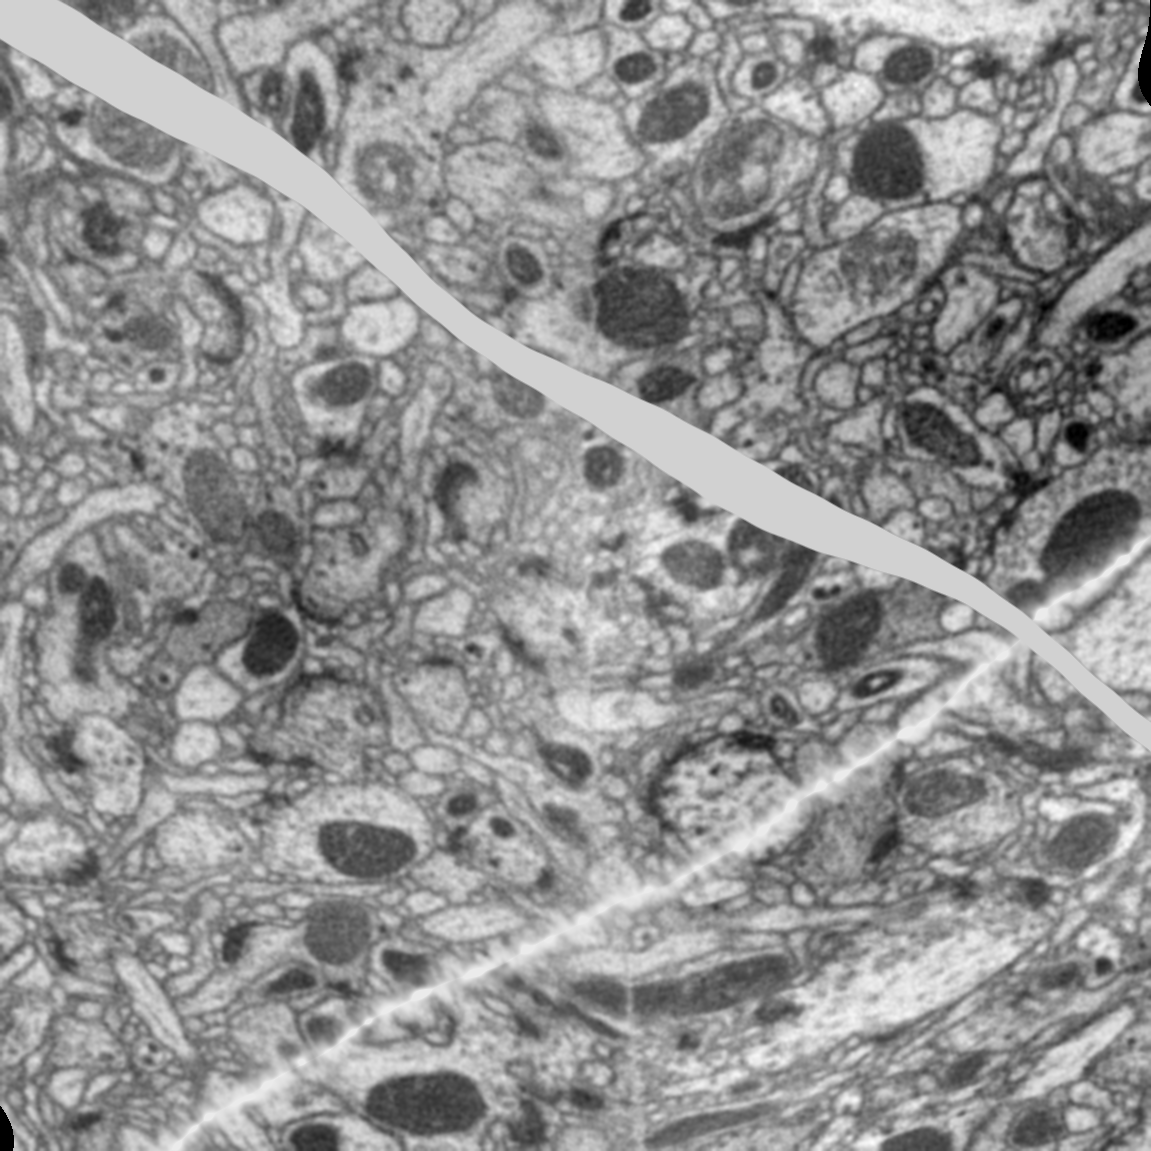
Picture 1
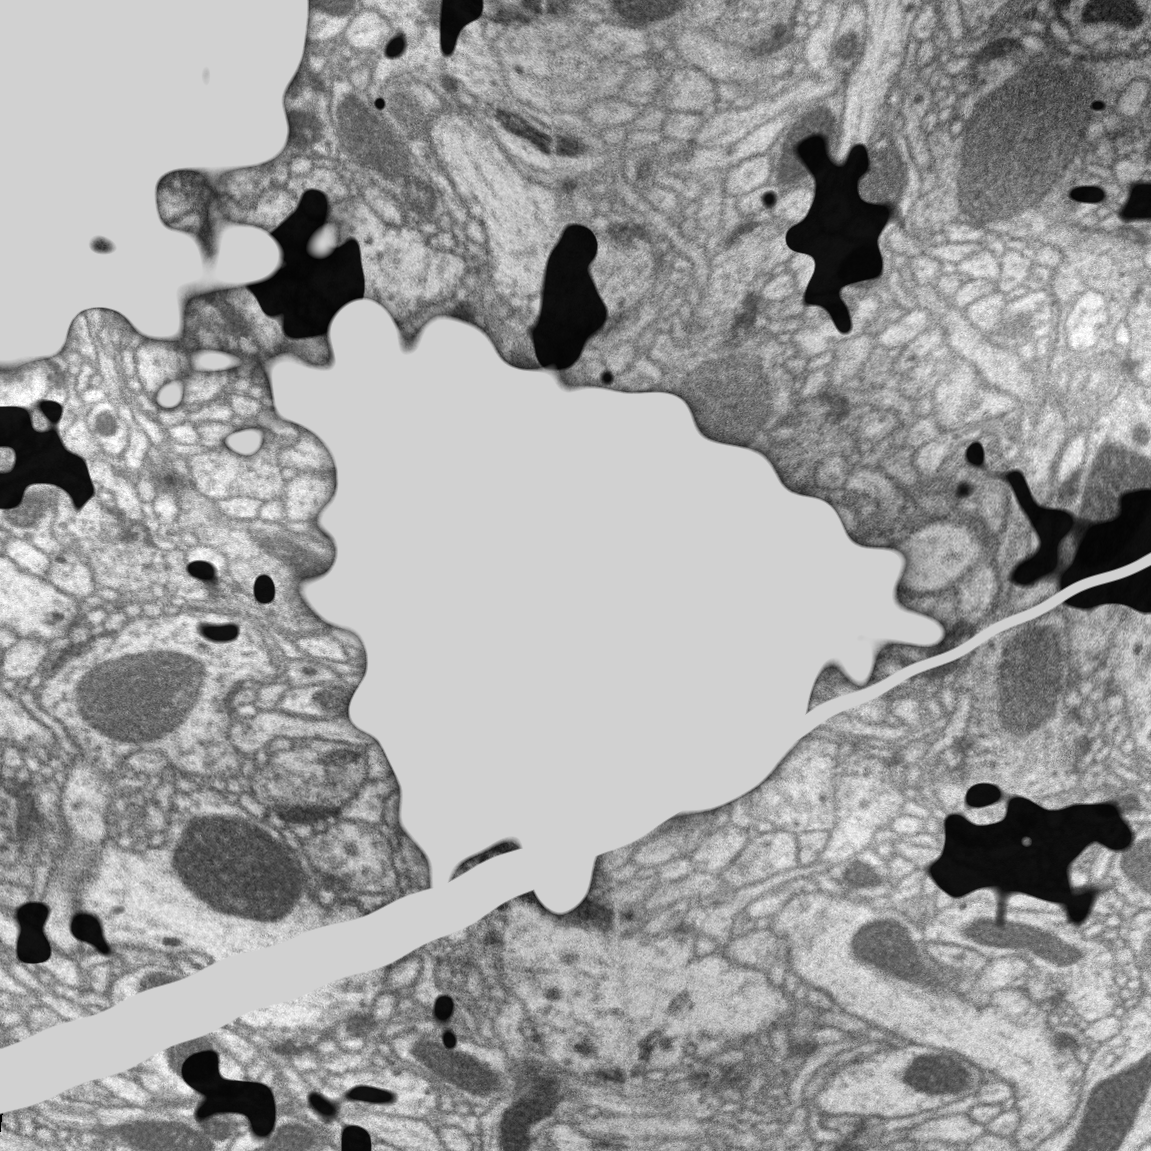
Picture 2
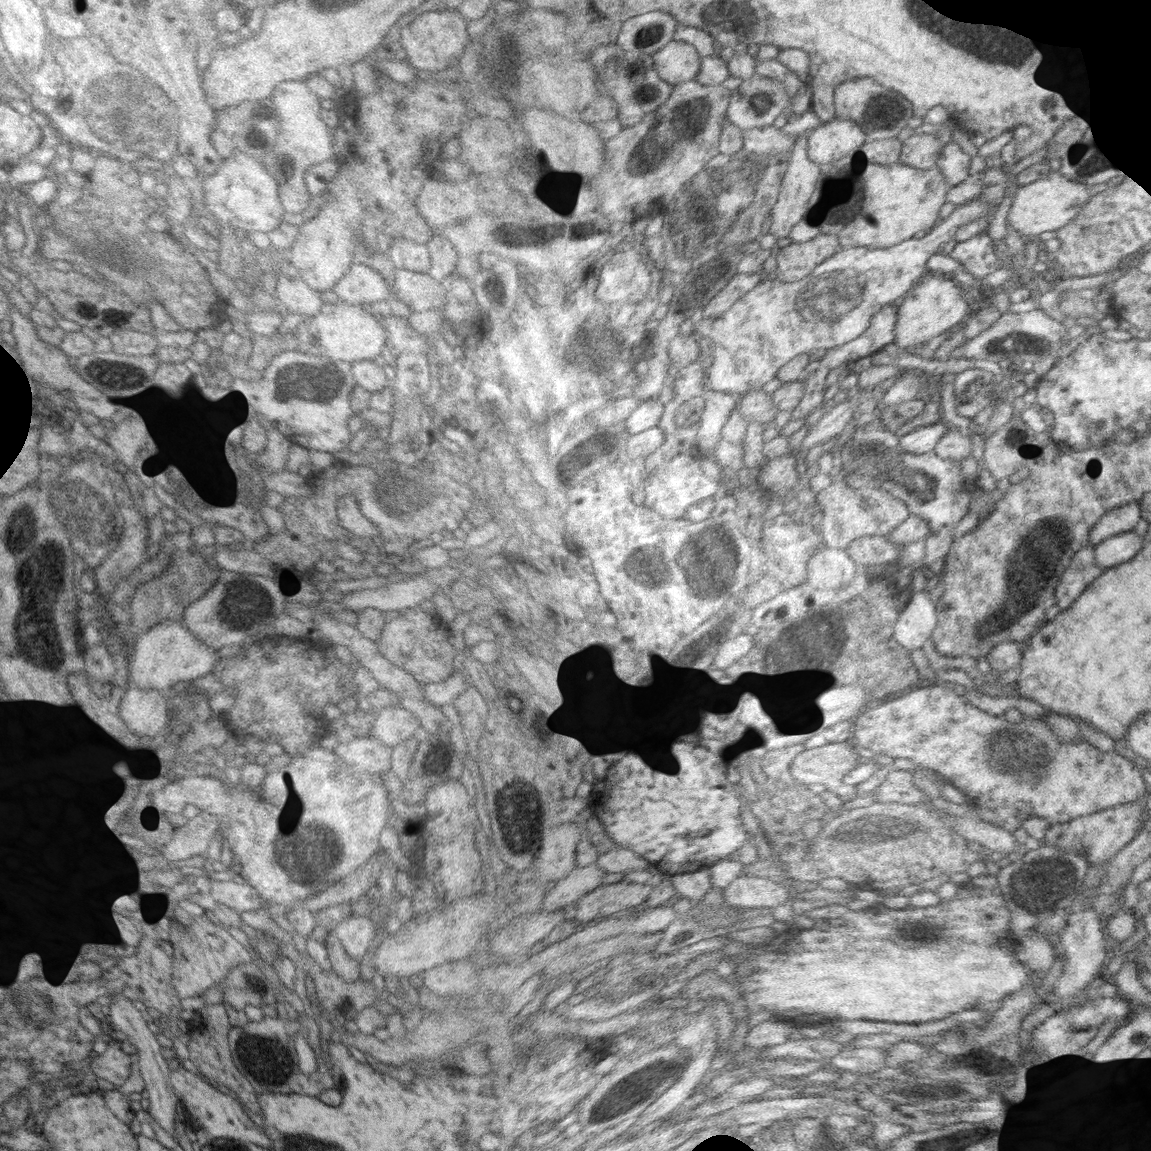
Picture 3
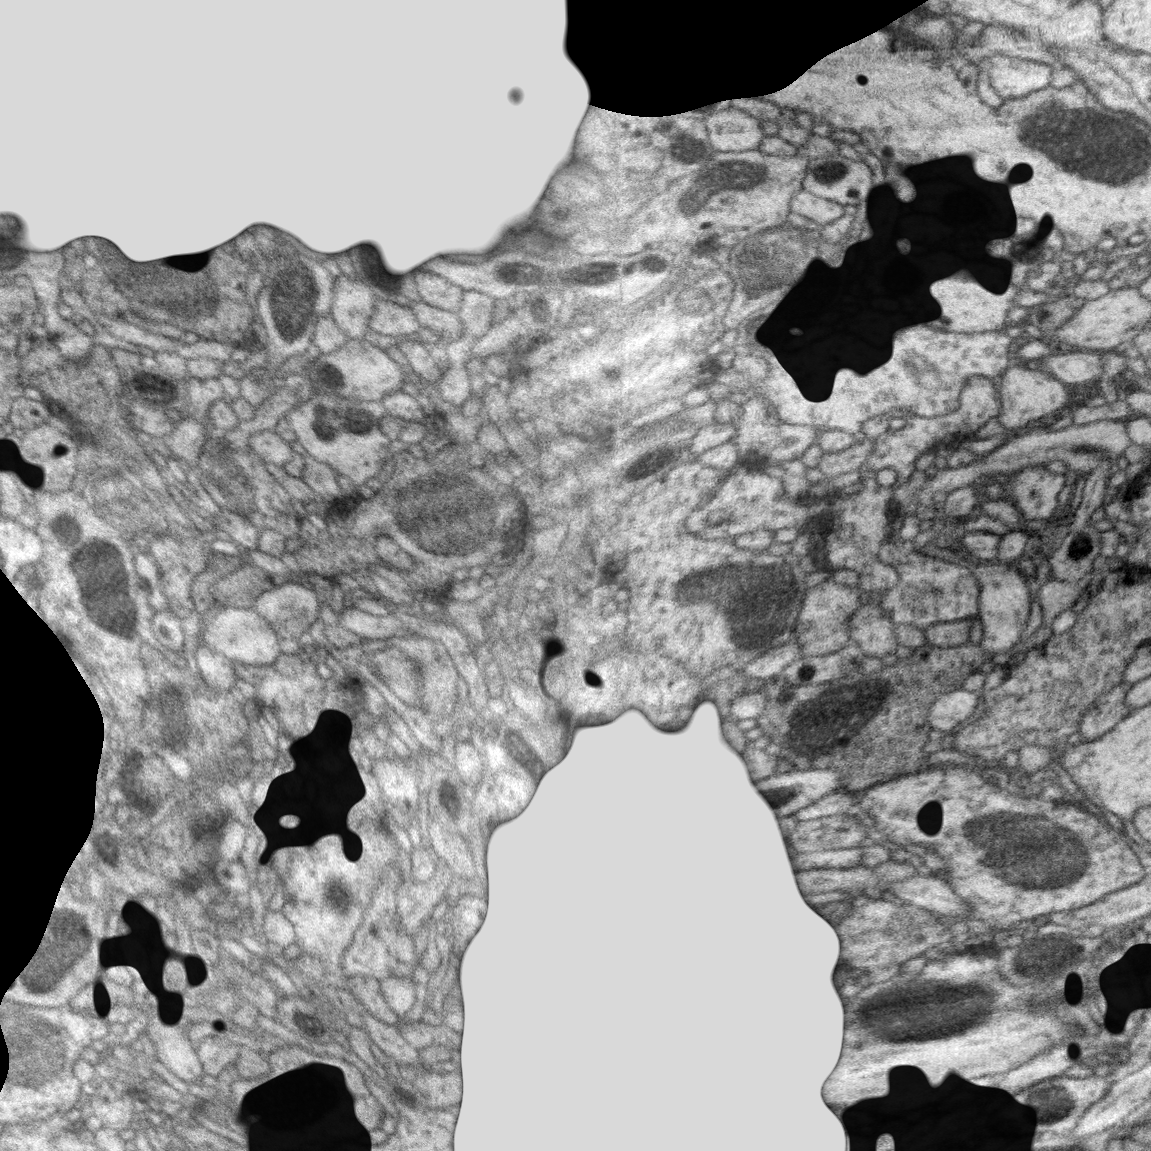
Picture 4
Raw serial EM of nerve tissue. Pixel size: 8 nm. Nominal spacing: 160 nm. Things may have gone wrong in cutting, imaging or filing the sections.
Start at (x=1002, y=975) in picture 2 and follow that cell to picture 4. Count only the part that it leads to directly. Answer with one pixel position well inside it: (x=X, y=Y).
(x=173, y=1049)

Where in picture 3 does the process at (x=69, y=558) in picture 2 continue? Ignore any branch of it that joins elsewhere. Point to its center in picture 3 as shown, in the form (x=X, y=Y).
(x=1085, y=569)

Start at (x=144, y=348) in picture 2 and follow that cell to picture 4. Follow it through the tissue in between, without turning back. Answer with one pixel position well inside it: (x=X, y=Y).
(x=1036, y=491)

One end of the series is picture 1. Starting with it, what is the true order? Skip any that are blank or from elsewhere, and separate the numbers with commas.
1, 3, 4, 2

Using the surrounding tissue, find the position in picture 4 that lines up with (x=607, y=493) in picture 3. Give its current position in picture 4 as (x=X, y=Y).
(x=669, y=508)

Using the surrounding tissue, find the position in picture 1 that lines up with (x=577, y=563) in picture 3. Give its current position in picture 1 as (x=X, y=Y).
(x=606, y=565)

